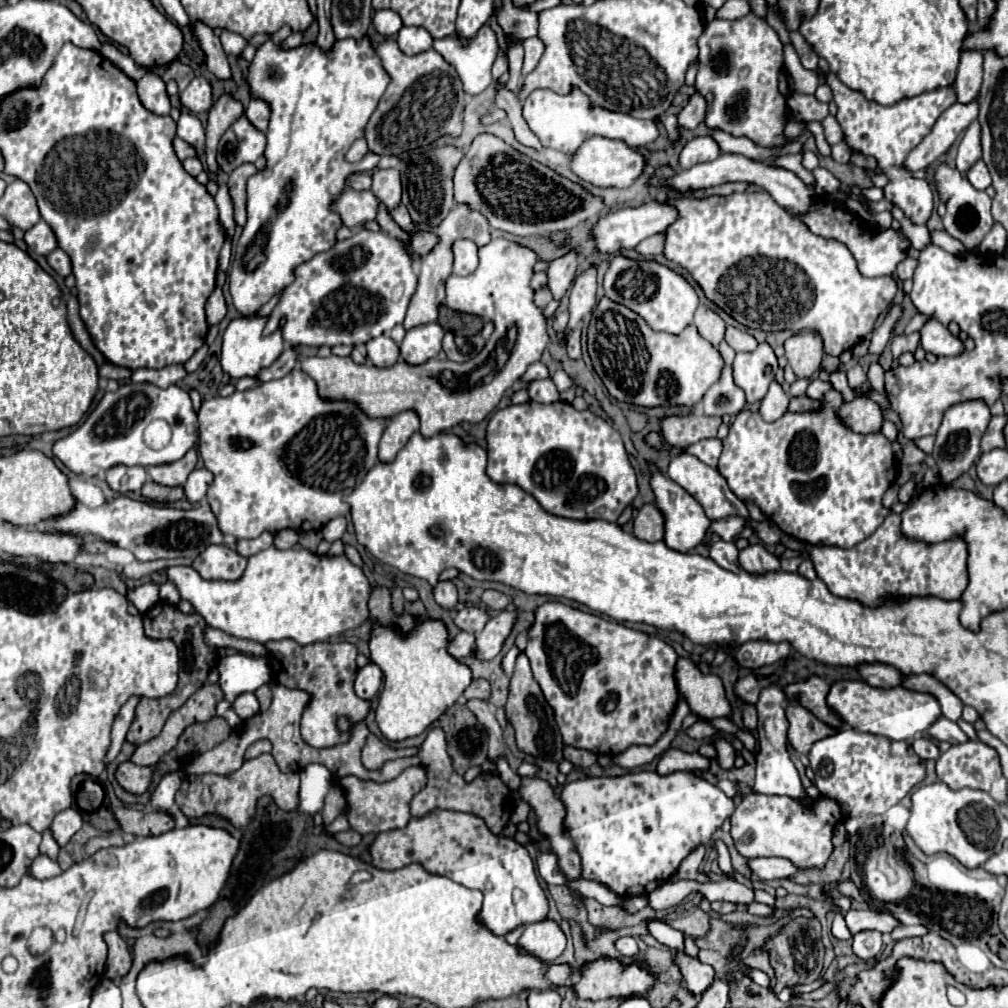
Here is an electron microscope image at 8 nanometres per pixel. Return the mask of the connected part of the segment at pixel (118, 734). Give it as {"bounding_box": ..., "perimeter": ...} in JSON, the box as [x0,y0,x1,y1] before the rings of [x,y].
{"bounding_box":[104,696,140,764],"perimeter":[[[132,696],[132,698],[120,708],[120,712],[118,712],[118,716],[116,716],[116,720],[114,720],[114,726],[112,726],[112,742],[110,742],[110,746],[108,746],[104,764],[110,764],[110,762],[116,758],[116,754],[120,752],[120,748],[122,748],[122,744],[124,744],[124,740],[126,740],[126,732],[128,732],[132,720],[134,720],[134,710],[136,710],[138,700],[140,700],[140,698]]]}

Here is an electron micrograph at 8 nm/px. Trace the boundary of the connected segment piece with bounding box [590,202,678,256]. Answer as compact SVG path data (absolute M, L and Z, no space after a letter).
M650 202L650 204L642 204L638 208L622 208L616 212L608 212L604 218L600 218L594 228L590 230L594 246L600 254L608 254L614 256L620 250L630 250L634 248L638 242L642 242L644 238L652 236L652 234L660 234L662 230L666 230L666 226L670 226L674 220L678 218L678 212L672 206L666 204L658 204L658 202Z

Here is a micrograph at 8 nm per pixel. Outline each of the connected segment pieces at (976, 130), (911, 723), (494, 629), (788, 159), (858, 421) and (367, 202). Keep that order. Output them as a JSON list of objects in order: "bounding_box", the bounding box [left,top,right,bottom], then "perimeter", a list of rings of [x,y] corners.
[{"bounding_box":[956,120,982,174],"perimeter":[[[974,120],[974,122],[966,128],[964,136],[962,136],[962,140],[960,140],[957,150],[956,168],[958,168],[962,174],[966,174],[966,170],[968,170],[976,160],[980,160],[980,156],[982,156],[982,150],[980,150],[980,126],[978,126],[978,122]]]},{"bounding_box":[828,680,942,740],"perimeter":[[[842,680],[832,684],[828,694],[828,706],[854,730],[884,736],[890,740],[912,740],[916,734],[926,732],[938,718],[942,710],[932,694],[912,692],[902,686],[894,688],[872,688],[860,680]]]},{"bounding_box":[472,610,516,662],"perimeter":[[[502,610],[498,616],[490,618],[486,622],[484,630],[476,636],[472,656],[476,660],[482,660],[482,662],[492,660],[500,652],[500,648],[502,648],[506,636],[510,634],[514,622],[516,622],[516,612],[508,612],[508,610]]]},{"bounding_box":[770,152,816,185],"perimeter":[[[803,152],[778,157],[770,162],[771,166],[783,167],[794,172],[806,185],[815,184],[816,180],[811,171],[806,170],[801,163]]]},{"bounding_box":[836,398,882,434],"perimeter":[[[854,398],[848,404],[842,404],[836,410],[838,418],[858,434],[870,434],[870,432],[880,432],[882,426],[882,412],[880,406],[870,400],[870,398]]]},{"bounding_box":[332,188,378,230],"perimeter":[[[344,188],[342,194],[332,202],[332,210],[340,216],[344,226],[354,230],[360,224],[376,218],[378,198],[370,190],[358,192],[352,188]]]}]

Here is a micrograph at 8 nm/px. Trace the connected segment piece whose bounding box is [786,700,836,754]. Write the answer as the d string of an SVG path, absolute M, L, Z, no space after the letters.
M788 700L786 718L788 718L788 742L800 754L806 754L816 740L836 734L836 730L820 722L798 700Z

